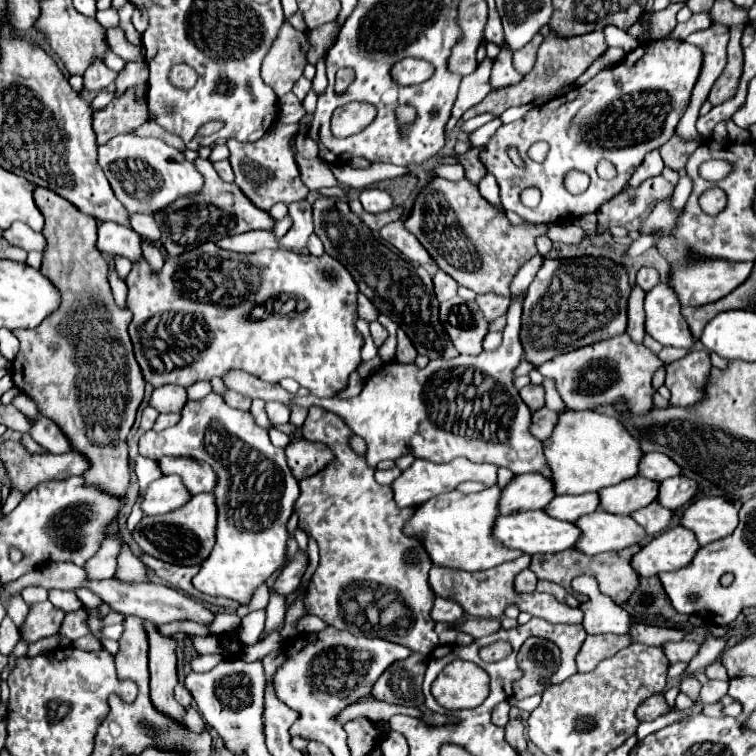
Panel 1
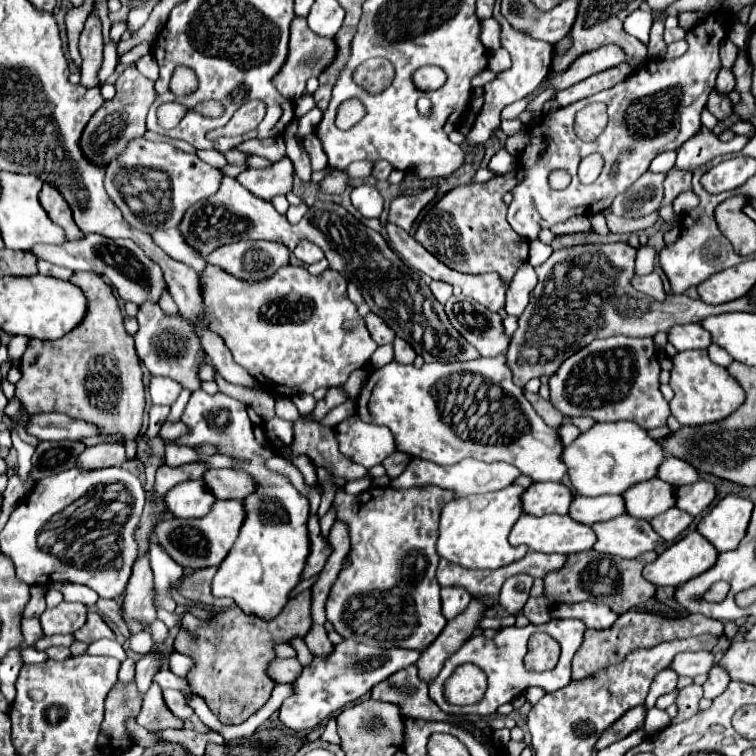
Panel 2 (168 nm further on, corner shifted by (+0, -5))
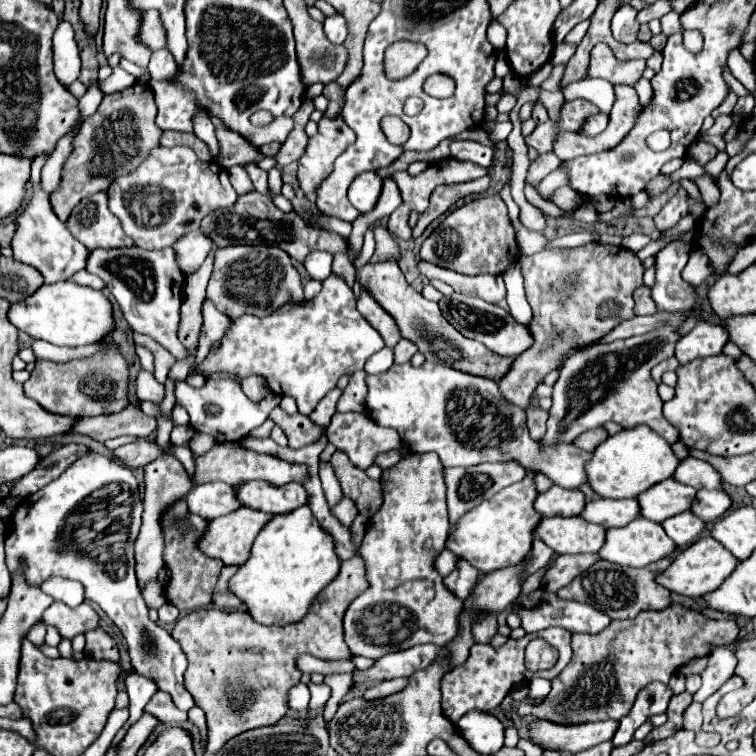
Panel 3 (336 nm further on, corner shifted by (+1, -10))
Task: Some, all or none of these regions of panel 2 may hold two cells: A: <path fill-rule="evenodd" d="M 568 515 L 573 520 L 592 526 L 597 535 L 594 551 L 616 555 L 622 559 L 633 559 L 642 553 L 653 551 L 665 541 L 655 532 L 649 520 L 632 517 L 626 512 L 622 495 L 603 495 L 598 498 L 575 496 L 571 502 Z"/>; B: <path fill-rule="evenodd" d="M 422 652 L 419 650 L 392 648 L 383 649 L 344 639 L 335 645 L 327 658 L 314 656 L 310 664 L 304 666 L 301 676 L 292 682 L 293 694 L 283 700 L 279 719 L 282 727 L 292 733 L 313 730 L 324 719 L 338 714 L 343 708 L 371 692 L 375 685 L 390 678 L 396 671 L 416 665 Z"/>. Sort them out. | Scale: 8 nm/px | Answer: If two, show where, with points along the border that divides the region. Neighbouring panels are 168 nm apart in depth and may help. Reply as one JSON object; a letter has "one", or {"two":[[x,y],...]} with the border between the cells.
{"A":{"two":[[626,512],[608,520],[596,522],[592,526]]},"B":"one"}

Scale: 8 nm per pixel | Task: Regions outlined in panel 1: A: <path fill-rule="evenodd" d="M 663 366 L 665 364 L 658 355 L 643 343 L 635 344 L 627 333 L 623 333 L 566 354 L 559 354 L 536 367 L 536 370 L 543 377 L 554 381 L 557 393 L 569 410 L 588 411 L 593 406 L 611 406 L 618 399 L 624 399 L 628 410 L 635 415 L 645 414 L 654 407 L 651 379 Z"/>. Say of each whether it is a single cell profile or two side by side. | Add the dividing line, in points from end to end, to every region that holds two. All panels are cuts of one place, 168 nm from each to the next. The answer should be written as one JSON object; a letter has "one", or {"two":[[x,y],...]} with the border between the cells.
{"A":"one"}

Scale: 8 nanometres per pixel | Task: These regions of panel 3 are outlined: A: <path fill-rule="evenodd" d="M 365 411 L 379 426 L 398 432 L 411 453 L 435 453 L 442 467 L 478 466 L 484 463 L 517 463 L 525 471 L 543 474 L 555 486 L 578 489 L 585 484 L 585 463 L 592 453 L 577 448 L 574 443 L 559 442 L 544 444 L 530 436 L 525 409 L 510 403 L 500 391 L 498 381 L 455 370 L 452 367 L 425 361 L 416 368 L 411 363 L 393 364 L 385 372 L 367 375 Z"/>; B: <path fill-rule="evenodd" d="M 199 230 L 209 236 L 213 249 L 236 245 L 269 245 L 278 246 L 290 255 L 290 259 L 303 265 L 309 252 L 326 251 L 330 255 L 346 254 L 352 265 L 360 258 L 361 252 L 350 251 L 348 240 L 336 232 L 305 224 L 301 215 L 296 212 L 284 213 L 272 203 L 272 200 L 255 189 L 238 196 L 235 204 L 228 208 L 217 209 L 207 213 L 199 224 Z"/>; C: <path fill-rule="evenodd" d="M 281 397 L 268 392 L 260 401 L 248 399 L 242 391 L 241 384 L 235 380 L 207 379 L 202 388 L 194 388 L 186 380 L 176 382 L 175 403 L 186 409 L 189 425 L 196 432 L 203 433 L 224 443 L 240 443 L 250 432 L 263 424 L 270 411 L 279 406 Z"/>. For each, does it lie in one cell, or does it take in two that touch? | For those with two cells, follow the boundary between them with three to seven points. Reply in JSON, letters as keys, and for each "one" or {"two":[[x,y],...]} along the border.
{"A":"one","B":"one","C":"one"}

